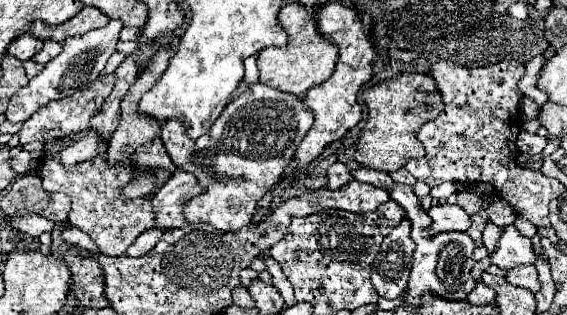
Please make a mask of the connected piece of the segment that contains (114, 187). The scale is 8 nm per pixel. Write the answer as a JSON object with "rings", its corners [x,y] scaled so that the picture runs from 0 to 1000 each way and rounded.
{"rings":[[[78,498],[74,511],[74,537],[71,537],[71,562],[74,562],[74,594],[81,606],[106,606],[116,613],[127,632],[127,663],[120,683],[120,702],[145,727],[169,778],[173,797],[183,810],[215,810],[222,803],[226,778],[236,771],[236,759],[272,721],[272,676],[265,657],[265,625],[254,632],[240,632],[240,638],[222,638],[212,619],[212,594],[222,587],[233,562],[229,543],[229,505],[219,505],[212,524],[205,530],[190,530],[183,498],[169,498],[148,517],[138,517],[131,530],[113,530],[109,517],[102,517],[99,498]]]}

